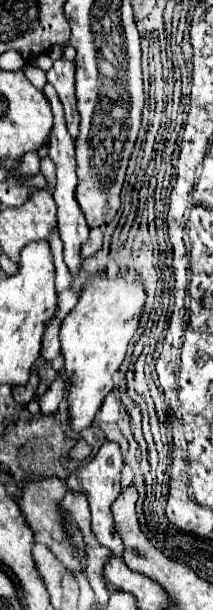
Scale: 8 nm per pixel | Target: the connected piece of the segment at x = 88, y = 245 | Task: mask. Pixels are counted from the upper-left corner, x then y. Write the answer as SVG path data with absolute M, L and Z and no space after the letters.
M93 229L93 231L89 233L89 241L85 241L85 245L81 247L81 257L87 259L87 257L91 257L93 253L97 253L97 251L101 249L101 243L103 243L103 233L101 233L101 229Z

